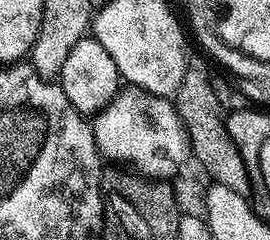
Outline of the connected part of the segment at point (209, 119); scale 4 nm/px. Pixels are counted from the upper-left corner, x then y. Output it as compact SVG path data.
M190 57L185 65L182 83L175 95L175 105L189 137L192 155L197 157L216 185L231 188L231 192L250 193L247 167L239 156L239 148L232 143L225 127L226 115L217 99L218 87L209 79L209 66L201 58Z

